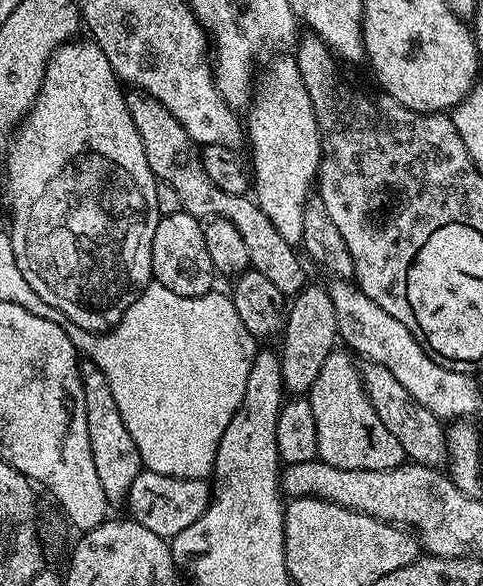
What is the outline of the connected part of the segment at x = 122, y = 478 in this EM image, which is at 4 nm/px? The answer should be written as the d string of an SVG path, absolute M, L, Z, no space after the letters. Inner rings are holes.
M84 359L79 365L79 375L83 377L85 422L89 426L89 446L93 450L93 466L97 466L97 478L101 478L101 490L105 490L108 505L122 505L143 468L143 460L139 456L137 442L129 438L129 430L125 430L125 422L121 422L121 414L105 382L105 374L99 372L99 367L92 360Z

